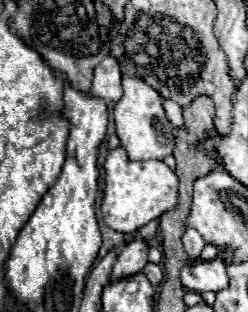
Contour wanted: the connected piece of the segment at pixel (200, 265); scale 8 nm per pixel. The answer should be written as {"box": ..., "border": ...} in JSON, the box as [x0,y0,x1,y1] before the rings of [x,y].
{"box":[181,258,229,292],"border":[[[195,258],[181,270],[181,282],[185,288],[193,292],[205,292],[205,290],[219,292],[227,288],[229,278],[221,258],[215,258],[215,260]]]}

